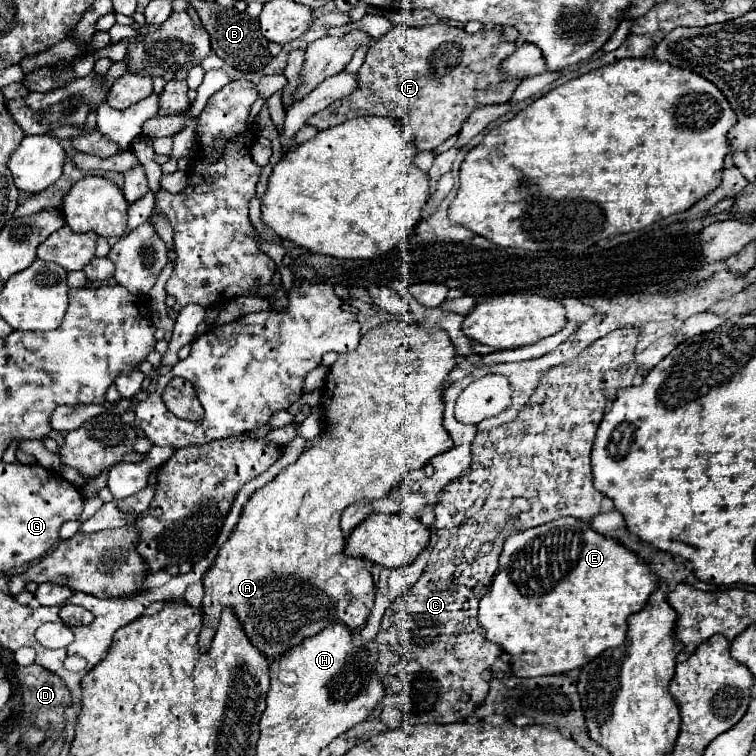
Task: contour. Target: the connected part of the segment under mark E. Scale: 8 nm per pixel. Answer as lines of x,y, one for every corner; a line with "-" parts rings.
562,517
508,537
500,555
498,573
480,601
478,623
486,629
486,637
510,655
516,677
560,675
584,667
606,649
622,645
628,617
644,609
656,587
654,575
636,553
596,533
586,521

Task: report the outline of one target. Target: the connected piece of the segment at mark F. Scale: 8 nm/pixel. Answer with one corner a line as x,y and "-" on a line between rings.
436,23
430,27
408,27
398,25
392,27
386,35
374,41
372,49
366,55
364,65
358,71
358,89
344,99
334,101
326,109
308,117
306,125
316,127
318,131
340,125
344,121
364,117
364,115
380,115
390,119
400,119
412,133
412,143
418,151
434,151
448,137
458,135
462,123
470,117
470,113
484,105
500,105
510,101
516,87
524,77
508,77
502,73
502,61
508,59
516,51
514,41
504,41
502,31
498,29
480,29
478,33
466,33
464,29
450,27
444,23

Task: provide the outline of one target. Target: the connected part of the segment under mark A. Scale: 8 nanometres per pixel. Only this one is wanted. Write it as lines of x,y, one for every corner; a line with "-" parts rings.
396,319
368,331
356,351
338,357
324,385
322,407
326,427
320,443
310,445
294,465
286,467
272,483
252,495
236,529
224,543
212,569
204,575
200,653
206,653
210,647
224,607
234,611
246,637
268,663
334,623
344,623
350,631
366,625
374,605
374,581
372,573
364,567
364,559
344,555
346,537
340,531
340,515
356,501
386,497
410,471
422,469
432,457
452,447
452,439
442,427
444,401
440,387
456,367
454,357
456,349
448,333
424,325
396,323

